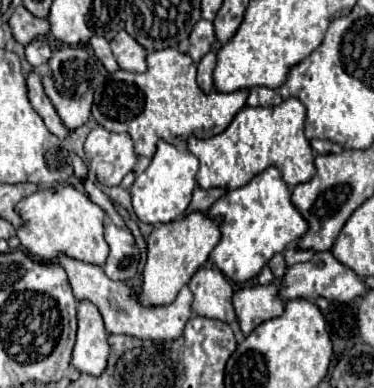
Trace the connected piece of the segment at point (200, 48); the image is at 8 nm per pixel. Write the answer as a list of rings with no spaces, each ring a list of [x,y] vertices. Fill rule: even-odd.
[[[201,19],[195,23],[191,35],[189,35],[189,41],[191,41],[191,49],[189,49],[189,55],[193,57],[193,61],[197,63],[201,59],[201,55],[205,55],[209,49],[211,49],[211,43],[215,41],[215,33],[213,33],[213,23],[207,21],[207,19]]]

